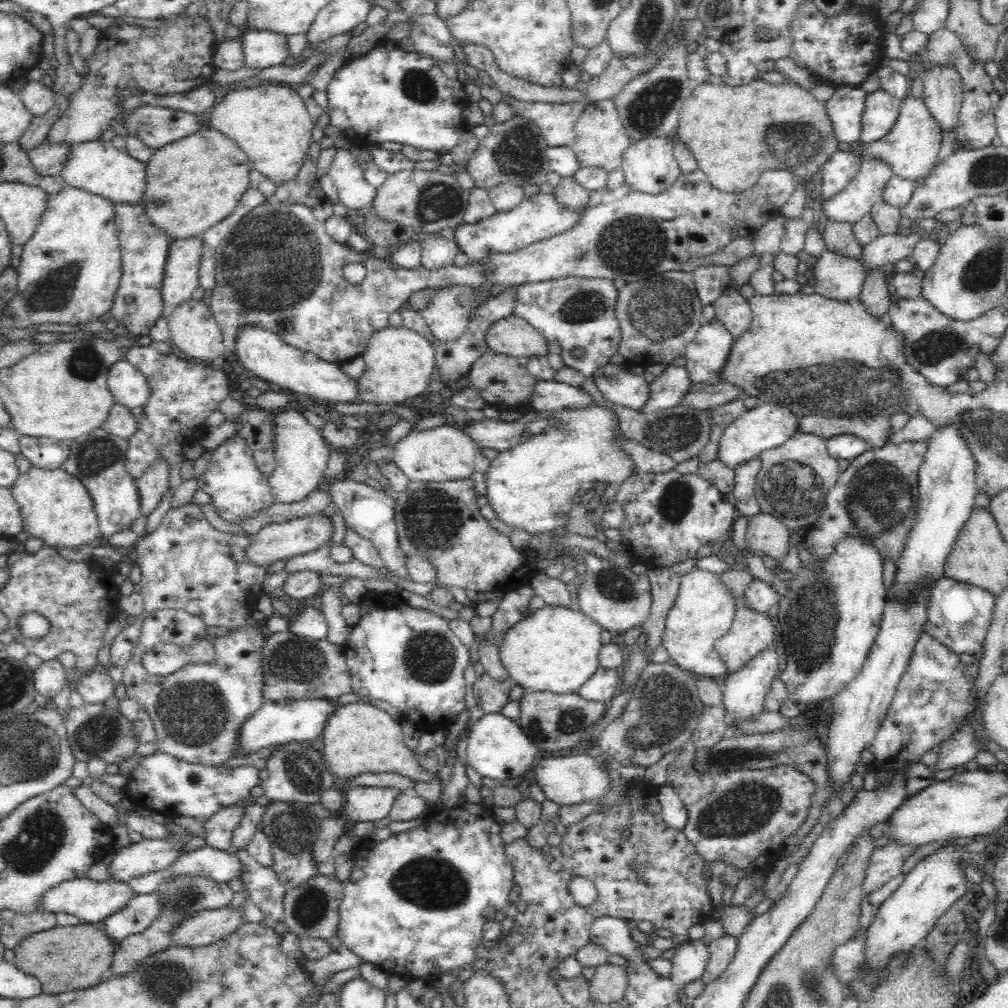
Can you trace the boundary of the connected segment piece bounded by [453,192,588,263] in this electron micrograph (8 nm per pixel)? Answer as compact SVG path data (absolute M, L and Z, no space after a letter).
M539 192L533 196L525 197L524 200L518 204L518 207L512 208L510 211L497 212L493 216L490 216L485 220L480 220L474 224L457 224L454 229L453 239L457 242L459 250L462 250L463 253L468 256L469 262L475 263L482 260L482 258L488 258L491 254L514 252L528 246L529 244L567 231L568 229L571 229L576 222L578 222L578 218L584 214L584 210L586 210L586 208L588 208L588 204L582 209L564 208L564 206L560 205L560 203L556 201L554 194L543 194Z

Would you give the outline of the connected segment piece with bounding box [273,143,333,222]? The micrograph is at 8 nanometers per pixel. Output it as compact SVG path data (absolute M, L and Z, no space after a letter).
M312 143L303 160L299 174L289 182L278 184L273 199L284 204L304 204L312 209L319 221L333 216L333 204L322 192L317 163L323 149L320 143Z

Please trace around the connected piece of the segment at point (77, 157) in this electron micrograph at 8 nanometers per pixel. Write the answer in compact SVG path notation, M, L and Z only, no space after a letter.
M90 140L71 146L60 179L66 186L80 188L116 204L142 206L146 190L146 164L129 156L126 150L117 150L112 142Z

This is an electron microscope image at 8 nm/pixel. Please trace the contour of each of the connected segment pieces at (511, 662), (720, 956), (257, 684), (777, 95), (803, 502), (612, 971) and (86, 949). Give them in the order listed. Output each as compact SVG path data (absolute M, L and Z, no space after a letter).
M544 605L530 611L523 621L505 632L498 647L500 661L514 685L528 692L548 690L556 694L576 693L600 667L602 629L582 611Z
M724 934L713 940L708 950L708 964L700 976L704 984L716 980L727 969L737 951L737 937Z
M163 609L152 613L143 623L137 646L132 659L123 668L124 688L128 699L138 701L146 709L155 728L156 738L153 740L158 745L158 752L174 756L180 761L205 766L223 765L230 758L240 758L237 736L241 724L248 720L265 701L263 699L262 681L262 654L264 646L270 640L268 630L254 629L246 625L238 631L232 631L228 636L218 636L210 641L216 649L216 656L208 664L186 664L168 676L148 673L143 666L145 653L156 646L157 642L172 643L174 645L192 645L197 639L207 639L207 626L193 614L181 609Z
M760 77L740 86L706 82L697 84L684 101L679 124L671 138L678 138L692 151L699 170L708 176L717 190L728 193L746 191L758 182L765 171L772 169L790 170L796 185L805 185L822 170L840 143L834 135L825 103L818 102L811 92L788 79L784 83L775 84Z
M798 430L780 446L761 452L759 459L761 469L755 480L755 497L761 512L776 517L791 532L814 524L821 515L829 488L841 473L838 461L827 451L826 439Z
M606 964L595 968L595 975L589 980L589 993L591 1000L610 1004L619 1002L625 996L628 988L628 975L624 967Z
M95 923L56 925L22 939L13 948L13 964L22 972L35 976L41 982L41 990L44 993L58 994L88 988L102 982L113 963L116 947L117 943Z

